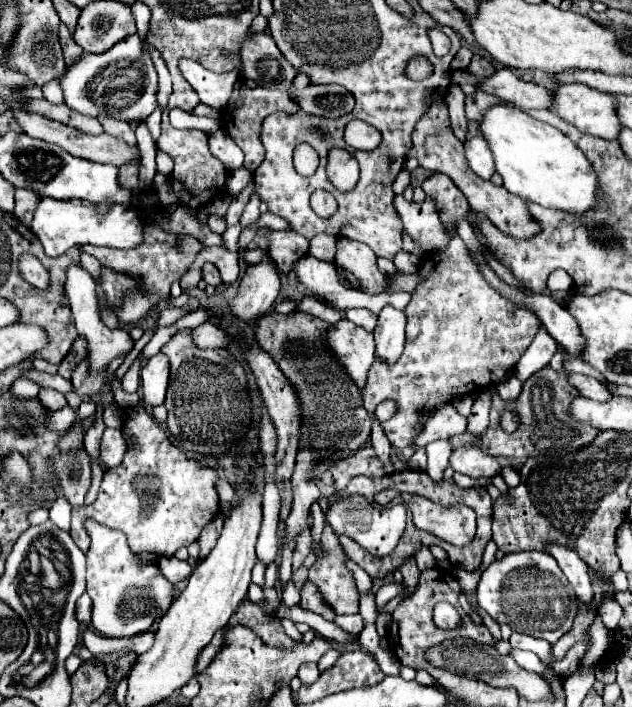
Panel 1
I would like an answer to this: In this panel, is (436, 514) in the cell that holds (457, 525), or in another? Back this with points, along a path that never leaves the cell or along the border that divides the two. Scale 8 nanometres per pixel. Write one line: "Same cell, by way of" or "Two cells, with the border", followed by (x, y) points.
Same cell, by way of (445, 518)

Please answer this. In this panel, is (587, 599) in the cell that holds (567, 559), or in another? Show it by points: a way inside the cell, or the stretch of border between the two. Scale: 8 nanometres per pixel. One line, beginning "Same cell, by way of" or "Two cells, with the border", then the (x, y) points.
Same cell, by way of (581, 574)

